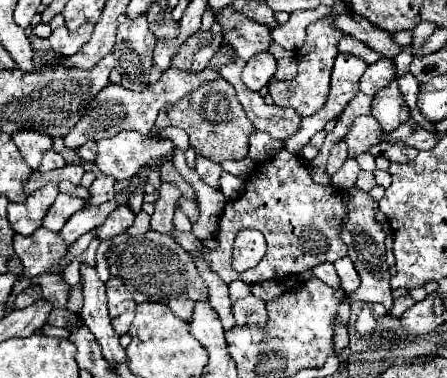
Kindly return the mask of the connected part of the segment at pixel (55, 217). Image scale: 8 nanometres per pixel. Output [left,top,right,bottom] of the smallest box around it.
[43,195,83,231]

